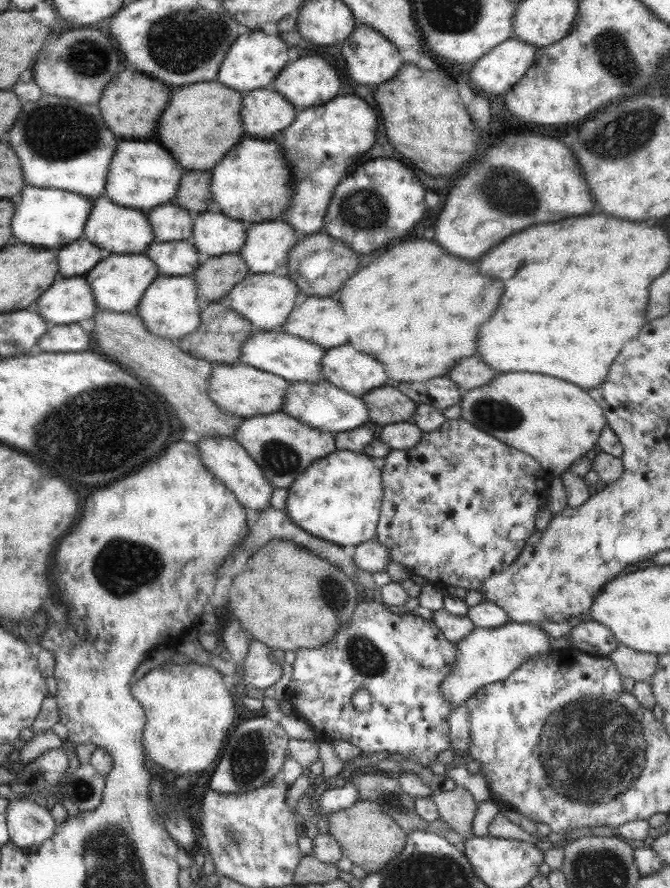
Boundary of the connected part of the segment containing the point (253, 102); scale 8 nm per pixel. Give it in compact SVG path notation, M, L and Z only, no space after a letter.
M270 87L244 92L239 107L239 120L244 137L276 138L295 118L298 110Z

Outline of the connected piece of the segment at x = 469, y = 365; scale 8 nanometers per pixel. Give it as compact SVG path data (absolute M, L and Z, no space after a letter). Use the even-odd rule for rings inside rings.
M471 354L471 356L459 360L457 368L453 366L447 374L447 377L456 383L460 392L483 386L493 376L495 376L495 372L487 367L477 354Z

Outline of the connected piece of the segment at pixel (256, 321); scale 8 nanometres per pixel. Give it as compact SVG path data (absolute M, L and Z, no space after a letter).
M283 271L263 274L247 274L231 288L224 303L240 314L252 326L252 332L270 331L271 326L281 326L293 305L297 303L297 286Z

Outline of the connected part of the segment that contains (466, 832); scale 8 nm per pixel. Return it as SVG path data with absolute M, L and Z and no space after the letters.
M455 786L449 791L433 791L429 797L436 806L439 819L458 832L465 841L473 837L471 819L477 803L469 791L462 786Z

